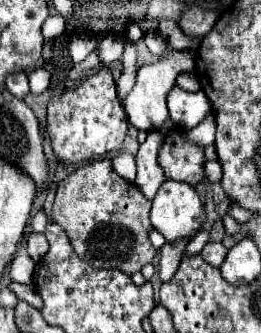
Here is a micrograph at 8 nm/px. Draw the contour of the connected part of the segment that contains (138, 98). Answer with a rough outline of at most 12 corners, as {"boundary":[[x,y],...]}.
{"boundary":[[173,52],[143,64],[125,112],[137,130],[159,130],[177,74],[195,56]]}

